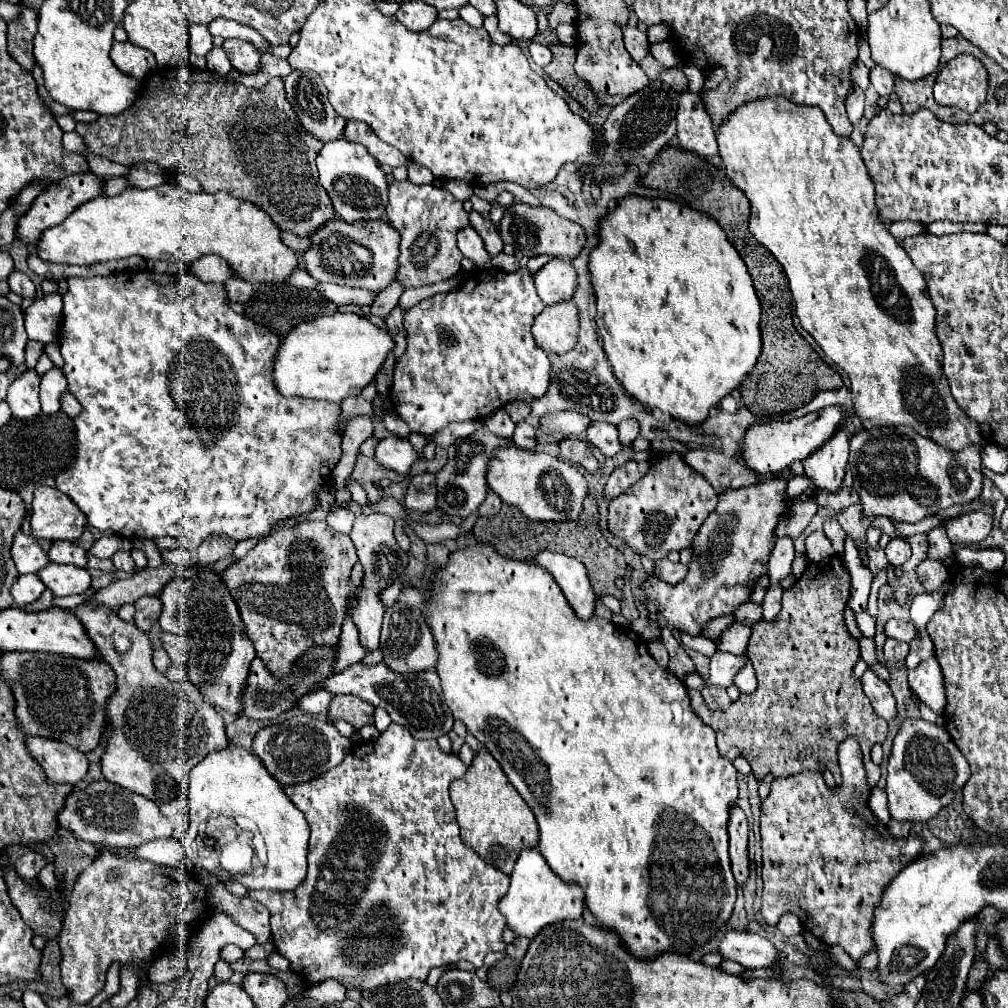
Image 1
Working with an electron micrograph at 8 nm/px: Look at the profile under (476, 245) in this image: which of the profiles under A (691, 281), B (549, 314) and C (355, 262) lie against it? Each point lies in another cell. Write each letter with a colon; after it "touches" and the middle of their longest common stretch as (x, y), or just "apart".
A: apart
B: apart
C: apart

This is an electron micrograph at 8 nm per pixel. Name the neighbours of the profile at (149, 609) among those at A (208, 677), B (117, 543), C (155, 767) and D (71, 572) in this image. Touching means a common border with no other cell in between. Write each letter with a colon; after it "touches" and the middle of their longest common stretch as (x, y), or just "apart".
A: touches (161, 609)
B: apart
C: touches (137, 627)
D: apart

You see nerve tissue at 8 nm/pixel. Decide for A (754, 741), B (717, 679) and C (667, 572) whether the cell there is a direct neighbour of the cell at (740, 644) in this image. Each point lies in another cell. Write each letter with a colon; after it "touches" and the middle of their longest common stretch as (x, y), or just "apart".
A: touches (749, 639)
B: touches (730, 652)
C: apart

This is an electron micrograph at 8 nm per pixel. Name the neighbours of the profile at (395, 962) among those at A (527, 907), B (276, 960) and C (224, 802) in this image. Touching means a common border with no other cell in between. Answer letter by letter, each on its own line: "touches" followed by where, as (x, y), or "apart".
A: touches (499, 901)
B: touches (285, 958)
C: touches (307, 851)

